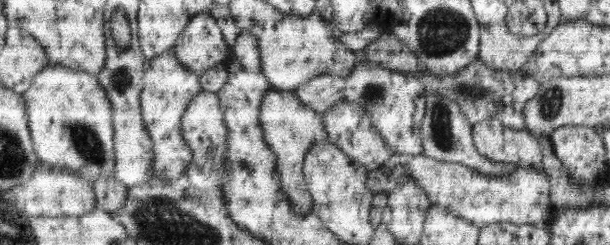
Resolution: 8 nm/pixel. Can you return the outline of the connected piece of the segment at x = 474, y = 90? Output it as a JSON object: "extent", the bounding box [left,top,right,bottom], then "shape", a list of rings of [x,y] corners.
{"extent":[424,59,539,130],"shape":[[[480,59],[471,62],[454,76],[447,76],[443,80],[432,77],[429,84],[424,86],[425,94],[436,91],[437,94],[457,103],[461,106],[463,113],[467,116],[469,123],[475,124],[487,118],[495,117],[505,127],[514,130],[525,130],[524,105],[535,98],[539,91],[539,83],[527,77],[521,69],[519,70],[494,70],[487,67]]]}

